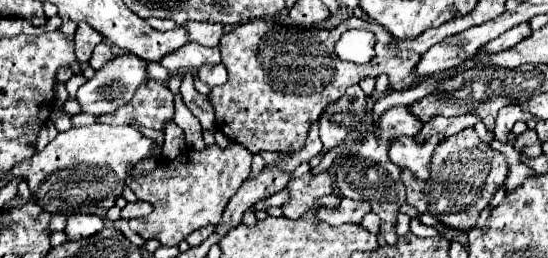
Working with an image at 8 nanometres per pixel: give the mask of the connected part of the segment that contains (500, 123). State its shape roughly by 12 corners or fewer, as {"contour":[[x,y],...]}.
{"contour":[[518,104],[504,106],[496,116],[494,138],[508,142],[516,122],[532,120]]}

